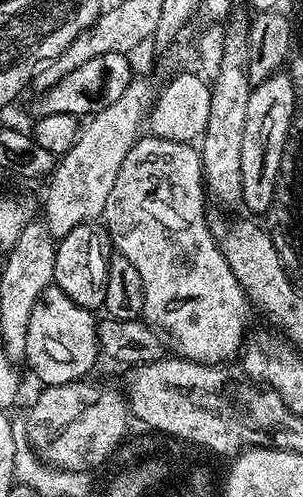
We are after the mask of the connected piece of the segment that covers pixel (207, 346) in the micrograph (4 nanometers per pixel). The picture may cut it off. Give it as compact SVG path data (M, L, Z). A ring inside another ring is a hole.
M150 135L140 136L135 146L125 155L125 163L121 163L121 171L117 171L117 179L113 183L113 191L109 191L109 199L105 199L105 211L101 221L105 226L110 244L114 252L124 253L137 267L137 275L141 275L143 284L143 317L148 325L162 331L166 340L175 344L174 352L188 361L200 361L202 365L218 365L227 363L231 356L238 354L244 348L245 336L243 332L247 329L247 309L249 302L244 295L243 289L237 283L225 255L220 251L217 244L216 234L211 234L207 226L207 217L203 214L203 195L205 197L205 180L203 176L203 158L200 150L194 144L185 141L174 141L173 139L161 139Z

